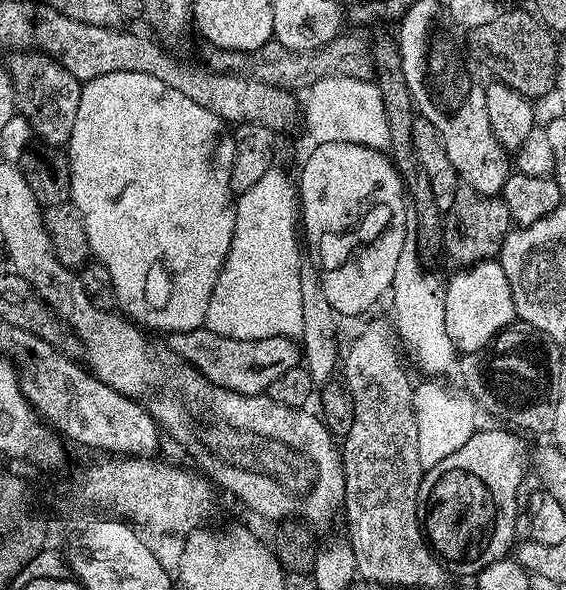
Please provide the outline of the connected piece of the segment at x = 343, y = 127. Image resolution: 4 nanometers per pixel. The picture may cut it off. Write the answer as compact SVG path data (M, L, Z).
M346 76L326 77L307 89L306 96L304 118L318 124L319 141L358 143L383 152L389 149L387 113L375 81Z

